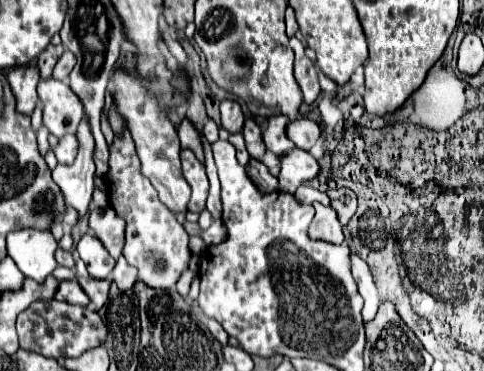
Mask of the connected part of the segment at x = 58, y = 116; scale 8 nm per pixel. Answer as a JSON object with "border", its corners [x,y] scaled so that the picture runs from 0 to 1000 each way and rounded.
{"border":[[[85,213],[76,251],[89,278],[89,337],[101,348],[101,358],[114,369],[155,358],[176,299],[151,240],[118,213]]]}

